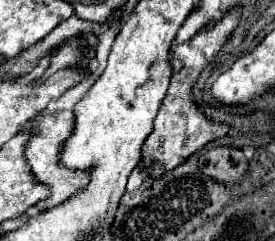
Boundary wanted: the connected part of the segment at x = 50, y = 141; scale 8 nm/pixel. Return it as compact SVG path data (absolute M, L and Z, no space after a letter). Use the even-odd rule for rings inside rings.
M54 111L50 115L38 115L34 117L34 121L30 121L30 125L26 125L24 131L30 133L30 139L26 143L26 161L32 169L32 175L38 183L50 187L50 197L46 197L44 201L40 201L36 207L40 211L44 209L52 209L56 205L60 205L62 201L66 201L68 197L72 197L74 193L78 193L82 189L82 185L88 183L88 175L84 171L70 171L66 169L64 165L58 165L60 163L60 149L62 149L62 143L70 137L72 133L72 127L74 127L74 115L72 111Z

